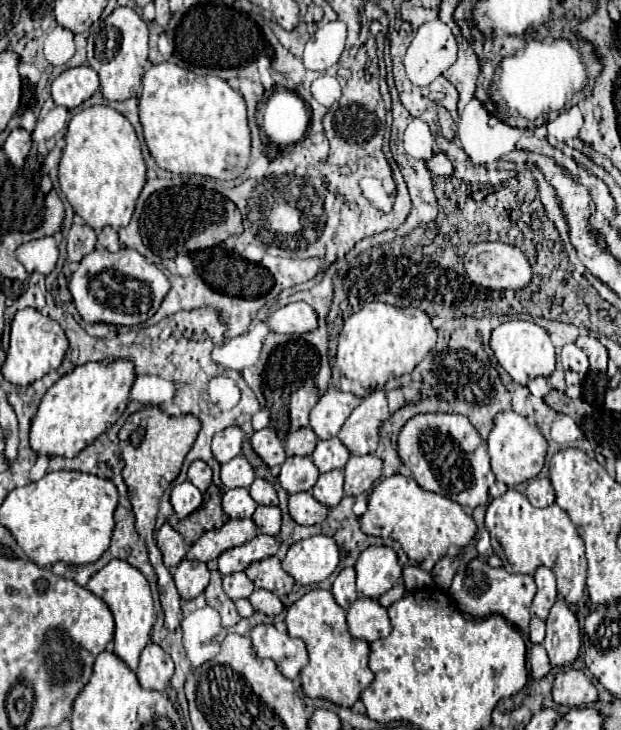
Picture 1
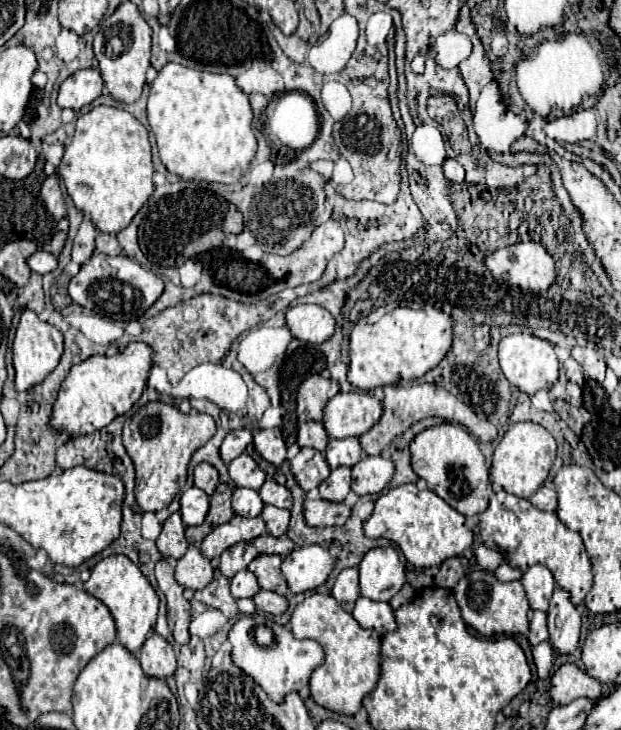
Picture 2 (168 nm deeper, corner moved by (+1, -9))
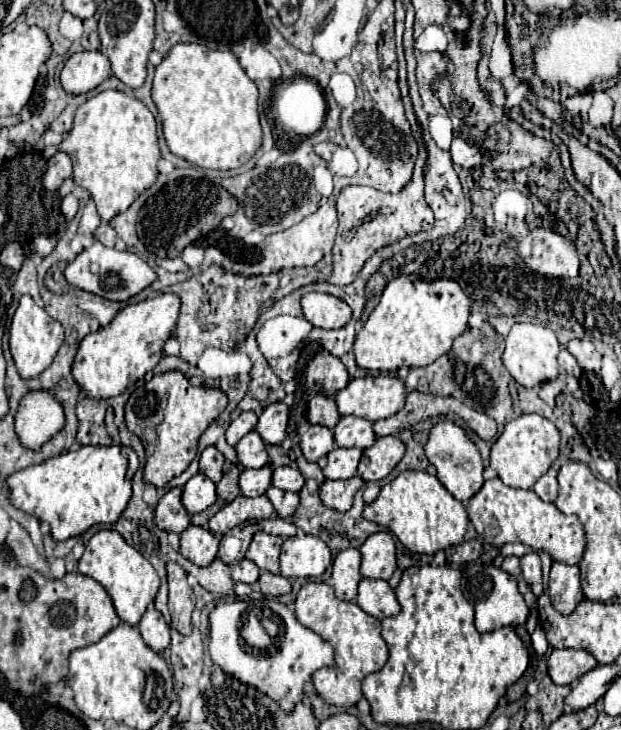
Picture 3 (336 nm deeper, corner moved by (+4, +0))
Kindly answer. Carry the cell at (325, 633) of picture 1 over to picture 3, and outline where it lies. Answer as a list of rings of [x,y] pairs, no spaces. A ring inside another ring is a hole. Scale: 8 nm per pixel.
[[[306,583],[296,601],[296,619],[334,647],[334,667],[322,667],[312,675],[316,693],[330,705],[350,707],[362,699],[362,681],[388,663],[388,645],[380,635],[380,621],[364,613],[356,603],[340,601],[326,583]]]

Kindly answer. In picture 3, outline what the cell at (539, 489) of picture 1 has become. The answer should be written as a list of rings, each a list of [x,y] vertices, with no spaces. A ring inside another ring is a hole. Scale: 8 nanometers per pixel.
[[[546,473],[542,475],[536,485],[532,487],[534,493],[542,499],[542,501],[556,501],[556,495],[558,495],[558,483],[556,483],[556,477],[554,473]]]

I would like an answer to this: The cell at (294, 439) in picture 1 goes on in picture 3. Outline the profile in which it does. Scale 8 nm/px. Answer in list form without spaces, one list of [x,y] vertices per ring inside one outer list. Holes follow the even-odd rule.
[[[314,395],[308,401],[308,423],[310,425],[324,425],[328,429],[332,429],[338,423],[340,415],[336,409],[336,403],[332,397],[324,397],[324,395]]]

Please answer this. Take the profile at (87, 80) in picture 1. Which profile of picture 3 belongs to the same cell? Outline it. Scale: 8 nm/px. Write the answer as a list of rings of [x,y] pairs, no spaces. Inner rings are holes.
[[[80,51],[64,63],[60,83],[66,93],[82,95],[98,87],[110,73],[110,63],[100,51]]]

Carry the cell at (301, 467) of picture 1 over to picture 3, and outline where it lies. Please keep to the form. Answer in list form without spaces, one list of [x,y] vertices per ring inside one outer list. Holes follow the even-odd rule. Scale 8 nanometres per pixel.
[[[310,425],[300,437],[300,449],[302,449],[306,461],[318,463],[322,457],[328,455],[328,451],[334,449],[332,429],[322,427],[322,425]]]

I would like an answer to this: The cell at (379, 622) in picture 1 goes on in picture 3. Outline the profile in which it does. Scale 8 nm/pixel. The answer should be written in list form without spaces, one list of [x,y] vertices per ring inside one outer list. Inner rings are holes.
[[[362,579],[358,585],[356,603],[364,613],[368,613],[380,621],[400,613],[400,605],[398,605],[388,581]]]

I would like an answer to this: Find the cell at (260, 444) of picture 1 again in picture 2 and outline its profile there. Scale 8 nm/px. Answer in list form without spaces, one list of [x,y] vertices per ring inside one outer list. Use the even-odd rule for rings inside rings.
[[[267,428],[267,430],[257,430],[253,436],[255,450],[269,460],[275,466],[281,466],[285,456],[287,456],[287,446],[281,436],[281,428]]]

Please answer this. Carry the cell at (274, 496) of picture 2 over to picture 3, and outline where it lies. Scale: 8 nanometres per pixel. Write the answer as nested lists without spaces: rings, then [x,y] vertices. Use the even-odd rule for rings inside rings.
[[[278,467],[272,471],[272,485],[284,491],[298,493],[304,485],[304,477],[296,467]]]

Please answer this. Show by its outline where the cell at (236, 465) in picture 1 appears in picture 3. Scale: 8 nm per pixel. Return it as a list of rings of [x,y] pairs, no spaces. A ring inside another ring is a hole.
[[[250,431],[238,441],[236,453],[238,453],[238,463],[244,469],[262,469],[264,465],[268,465],[268,453],[264,449],[264,441],[256,431]]]

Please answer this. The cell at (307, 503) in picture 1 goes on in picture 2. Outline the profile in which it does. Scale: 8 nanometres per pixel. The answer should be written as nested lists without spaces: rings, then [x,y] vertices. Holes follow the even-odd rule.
[[[323,498],[309,500],[305,502],[305,518],[309,526],[335,526],[335,524],[345,524],[349,518],[351,508],[345,506],[343,502],[329,502]]]

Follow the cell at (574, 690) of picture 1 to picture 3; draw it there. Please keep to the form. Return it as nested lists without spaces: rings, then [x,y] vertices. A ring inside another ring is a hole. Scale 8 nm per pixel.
[[[554,649],[548,659],[548,675],[556,685],[572,685],[596,665],[596,659],[588,651]]]

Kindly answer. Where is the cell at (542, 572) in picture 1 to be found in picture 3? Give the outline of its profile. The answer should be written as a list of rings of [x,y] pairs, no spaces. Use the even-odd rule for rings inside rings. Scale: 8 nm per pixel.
[[[528,553],[520,559],[520,567],[522,567],[522,577],[528,583],[528,587],[532,589],[532,593],[536,597],[540,597],[544,593],[544,581],[542,581],[542,565],[540,565],[540,557],[536,553]]]

